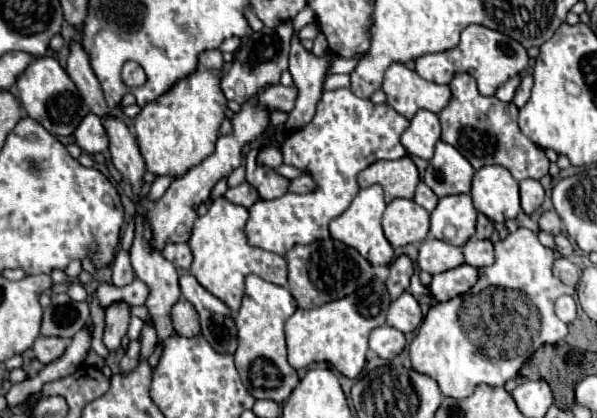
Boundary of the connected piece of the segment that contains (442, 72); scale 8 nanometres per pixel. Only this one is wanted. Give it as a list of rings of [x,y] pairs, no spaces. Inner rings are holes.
[[[476,24],[462,30],[460,44],[456,48],[438,52],[438,54],[426,54],[416,60],[416,72],[424,80],[434,82],[434,84],[448,84],[458,72],[466,72],[466,74],[474,76],[482,96],[494,96],[498,86],[502,86],[504,82],[508,82],[512,76],[520,74],[526,68],[528,68],[528,54],[520,42],[516,42],[496,30],[476,26]]]

